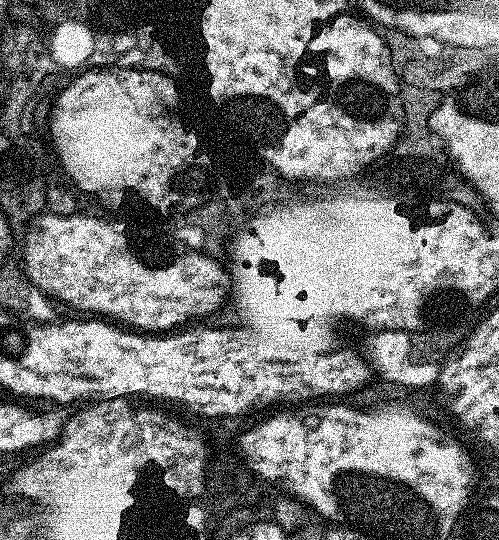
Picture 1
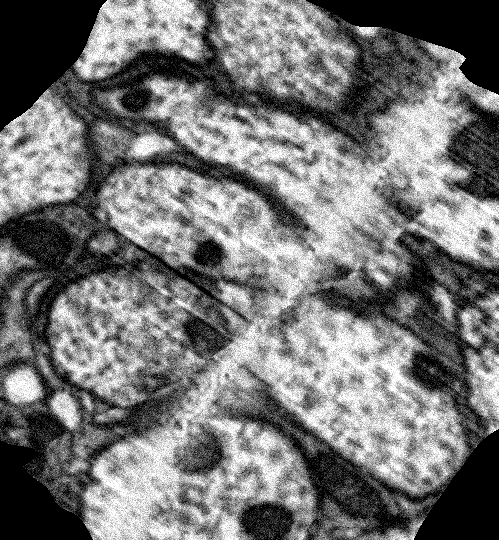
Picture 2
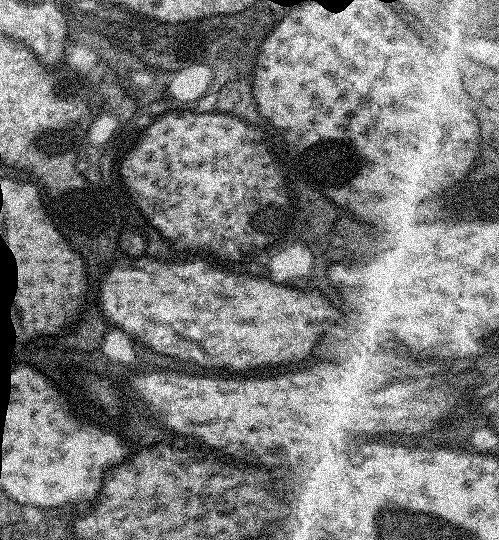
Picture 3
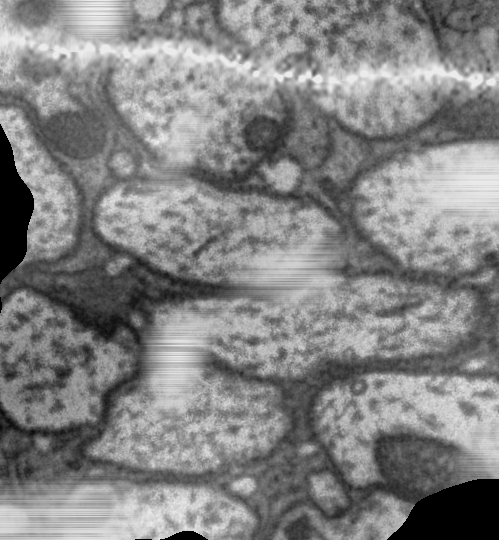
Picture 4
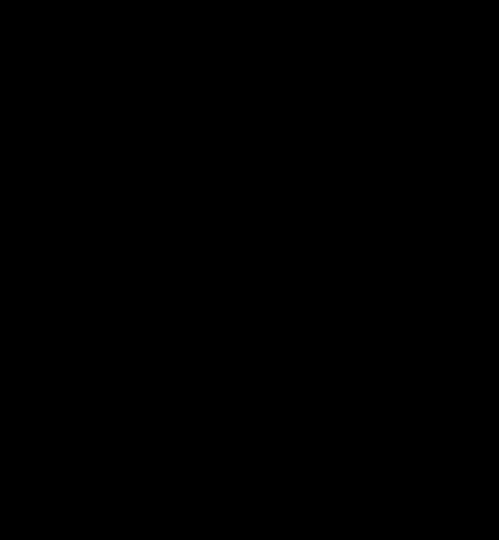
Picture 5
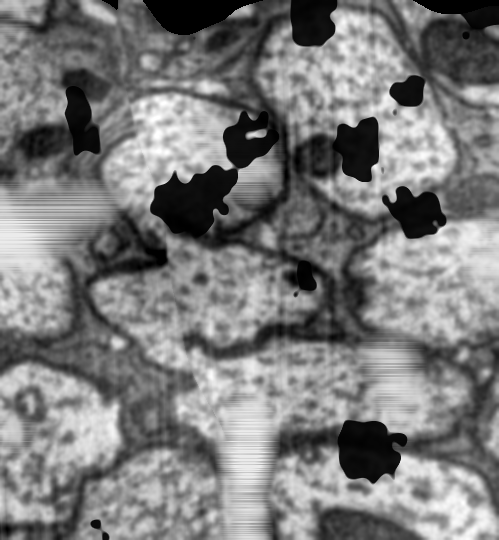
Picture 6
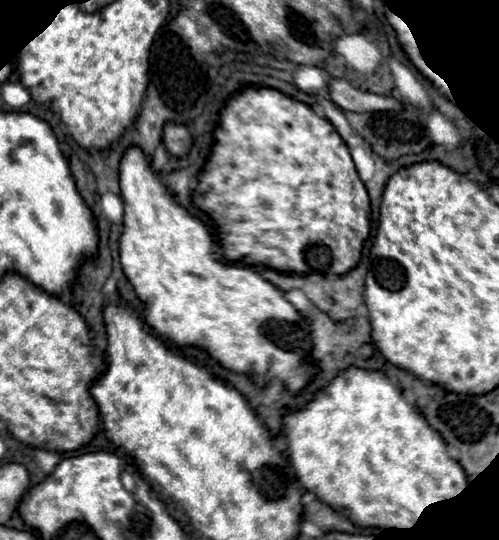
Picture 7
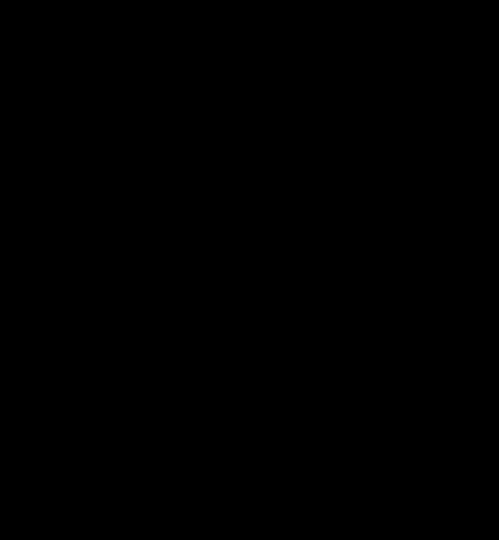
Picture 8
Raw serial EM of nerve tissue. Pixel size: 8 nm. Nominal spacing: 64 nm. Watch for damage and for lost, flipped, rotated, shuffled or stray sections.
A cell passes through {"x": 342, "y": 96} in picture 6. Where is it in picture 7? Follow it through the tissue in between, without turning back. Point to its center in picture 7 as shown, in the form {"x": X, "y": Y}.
{"x": 447, "y": 281}

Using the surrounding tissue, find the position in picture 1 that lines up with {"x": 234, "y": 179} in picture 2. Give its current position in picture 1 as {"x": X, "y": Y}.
{"x": 137, "y": 329}

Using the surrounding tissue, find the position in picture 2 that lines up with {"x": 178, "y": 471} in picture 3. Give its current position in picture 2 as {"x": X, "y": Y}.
{"x": 270, "y": 79}

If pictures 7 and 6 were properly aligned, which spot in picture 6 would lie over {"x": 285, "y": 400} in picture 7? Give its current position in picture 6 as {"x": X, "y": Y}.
{"x": 363, "y": 313}

